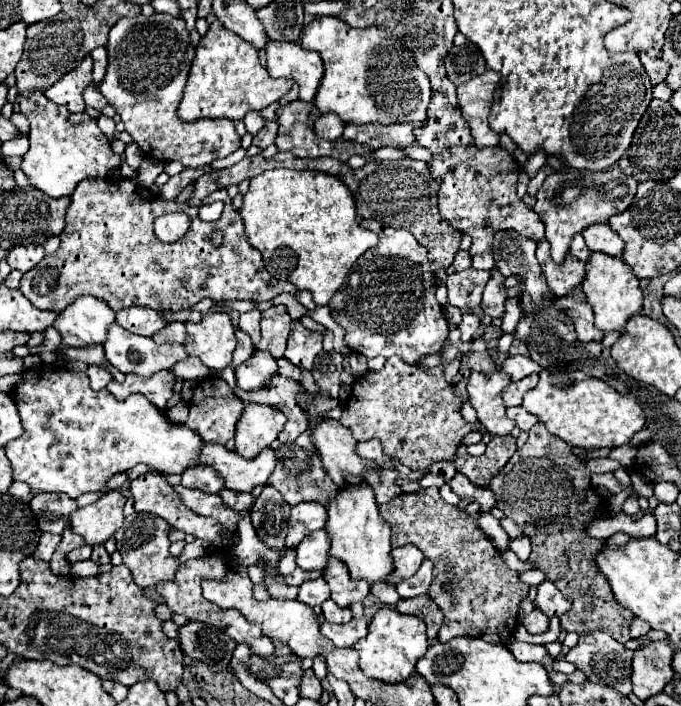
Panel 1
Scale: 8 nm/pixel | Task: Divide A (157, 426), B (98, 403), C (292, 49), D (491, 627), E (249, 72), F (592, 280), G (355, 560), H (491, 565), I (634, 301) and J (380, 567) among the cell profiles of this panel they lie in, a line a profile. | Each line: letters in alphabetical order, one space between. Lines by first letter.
A B
C
D H
E
F I
G J

